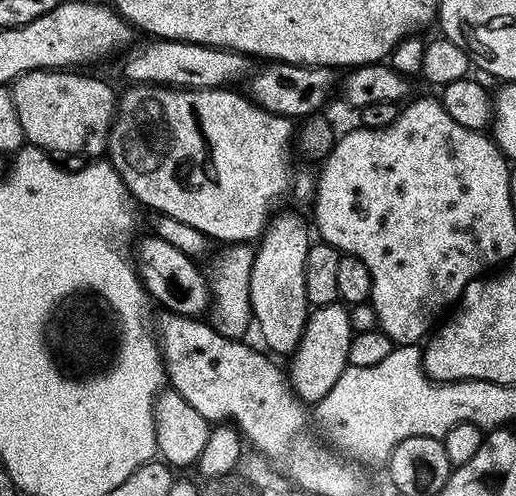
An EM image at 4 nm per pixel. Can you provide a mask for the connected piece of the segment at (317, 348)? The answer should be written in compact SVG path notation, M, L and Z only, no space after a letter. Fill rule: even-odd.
M347 305L318 306L309 313L300 342L290 355L292 363L286 366L286 377L301 402L320 402L330 392L330 388L334 388L338 376L342 376L348 366L352 336L351 316Z

